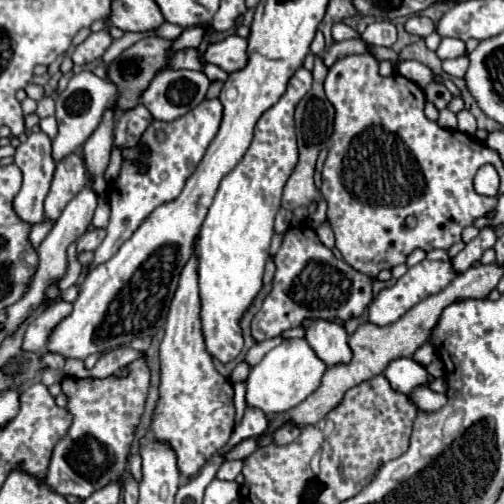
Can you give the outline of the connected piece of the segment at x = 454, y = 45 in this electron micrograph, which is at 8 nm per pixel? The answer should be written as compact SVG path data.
M442 38L438 50L436 50L438 58L458 58L458 56L464 56L466 54L466 44L458 38Z

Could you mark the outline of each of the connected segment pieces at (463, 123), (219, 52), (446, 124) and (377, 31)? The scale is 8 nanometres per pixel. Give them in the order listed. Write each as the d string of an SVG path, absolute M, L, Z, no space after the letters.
M462 110L458 114L458 130L474 136L474 132L476 132L476 118L468 110Z
M232 34L218 44L210 44L206 50L206 60L222 68L226 74L232 74L246 66L248 62L246 48L248 48L248 40L238 34Z
M448 108L439 112L439 118L437 124L446 129L457 129L457 118L456 115Z
M388 20L372 22L366 26L366 30L360 34L370 46L384 46L390 48L396 42L396 26Z

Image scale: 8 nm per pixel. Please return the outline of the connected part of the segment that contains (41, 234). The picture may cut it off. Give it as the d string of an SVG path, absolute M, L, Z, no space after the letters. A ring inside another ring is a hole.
M44 218L42 222L38 222L34 228L32 228L32 232L30 232L30 242L32 242L32 246L36 248L36 246L40 246L40 242L46 238L46 234L50 232L50 228L54 226L54 220L50 220L50 218Z

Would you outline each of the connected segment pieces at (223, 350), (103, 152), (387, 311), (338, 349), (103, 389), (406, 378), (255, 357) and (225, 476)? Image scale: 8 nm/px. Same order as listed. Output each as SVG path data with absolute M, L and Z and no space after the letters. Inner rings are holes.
M298 68L290 78L282 98L270 106L254 128L254 140L242 160L228 172L214 196L214 202L200 228L198 276L202 300L202 332L206 350L220 362L232 362L242 352L240 318L262 288L262 272L270 256L274 216L280 210L282 190L298 162L294 128L296 102L312 88L312 72Z
M108 108L102 124L82 146L82 154L86 156L86 168L88 168L90 178L94 178L94 190L98 195L105 194L108 189L108 182L104 179L104 170L108 166L110 150L112 150L114 116L116 116L114 110Z
M422 260L420 264L408 268L408 272L402 278L398 278L394 286L382 288L374 296L374 300L372 300L370 308L368 308L368 322L376 324L376 326L386 326L386 324L396 322L402 314L406 314L420 300L428 298L430 294L438 294L440 290L444 290L456 276L458 274L456 274L456 270L452 270L452 260L448 260L448 262L444 262L444 260L438 260L438 262Z
M306 318L302 328L306 330L306 340L324 364L334 366L340 362L350 362L352 352L348 348L348 334L340 324L320 318Z
M144 358L128 364L128 378L104 378L104 380L80 380L64 378L62 392L68 396L68 410L74 420L68 434L56 444L50 466L48 466L48 486L60 494L74 494L86 500L96 490L106 484L120 480L126 470L126 456L134 440L134 428L144 412L144 402L148 396L150 372Z
M398 358L388 364L384 370L384 376L388 378L392 390L408 394L416 386L428 382L428 372L424 366L416 364L412 358Z
M276 336L276 338L272 338L272 340L266 340L266 342L258 342L258 344L254 344L254 346L246 352L244 362L246 362L250 368L254 368L254 366L262 360L262 356L264 356L266 352L270 352L274 346L278 346L280 342L282 342L282 338Z
M228 460L228 462L222 462L216 478L220 480L234 480L242 470L242 460Z

